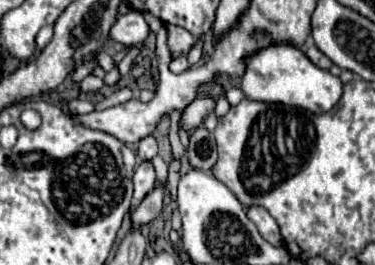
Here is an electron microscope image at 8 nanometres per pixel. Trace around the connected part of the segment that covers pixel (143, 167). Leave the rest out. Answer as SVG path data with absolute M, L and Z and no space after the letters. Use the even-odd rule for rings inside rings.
M143 161L135 169L133 183L135 183L135 201L141 201L145 197L145 193L149 193L149 189L153 189L153 185L157 185L157 175L155 175L151 161Z

